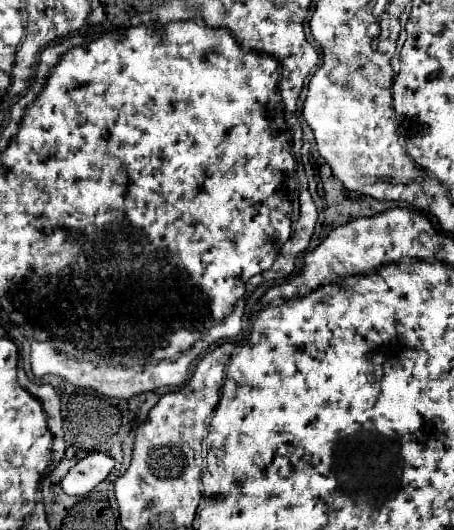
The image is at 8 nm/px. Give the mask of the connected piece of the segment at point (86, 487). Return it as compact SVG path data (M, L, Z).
M91 452L85 458L73 466L67 476L61 480L61 488L69 496L85 496L89 494L99 482L103 482L111 468L113 468L113 458L101 452Z

